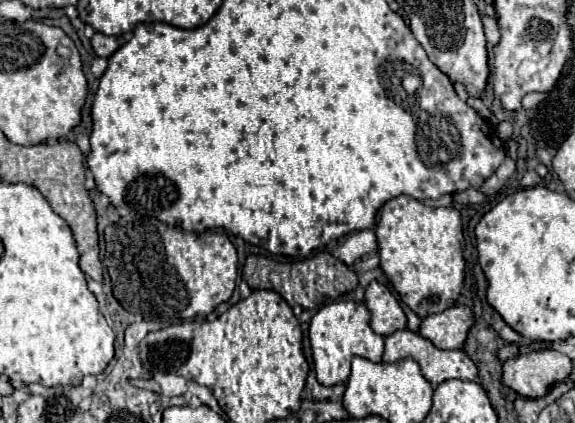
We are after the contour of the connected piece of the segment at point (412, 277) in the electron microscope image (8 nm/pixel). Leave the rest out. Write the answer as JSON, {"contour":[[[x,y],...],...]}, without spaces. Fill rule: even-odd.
{"contour":[[[400,195],[382,205],[374,231],[384,275],[418,317],[442,313],[456,303],[464,283],[464,235],[458,209],[432,209],[414,197]]]}

